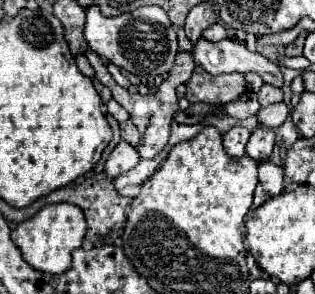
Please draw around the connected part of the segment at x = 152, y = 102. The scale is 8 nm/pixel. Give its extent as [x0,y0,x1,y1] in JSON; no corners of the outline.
[110,52,196,160]

